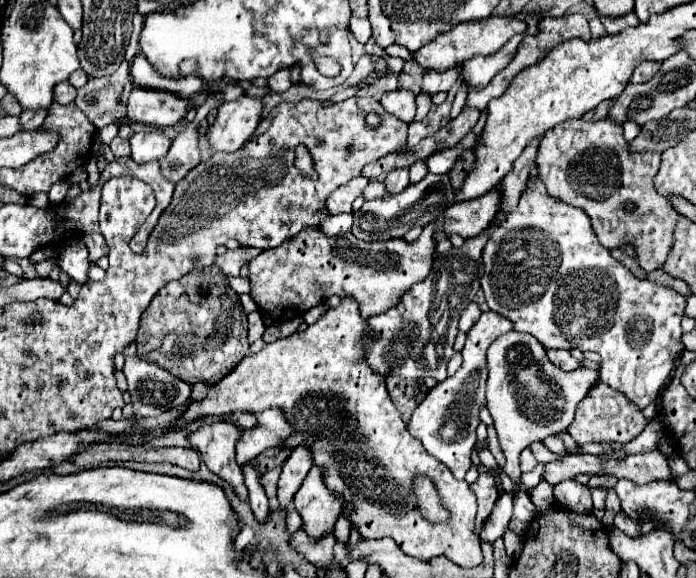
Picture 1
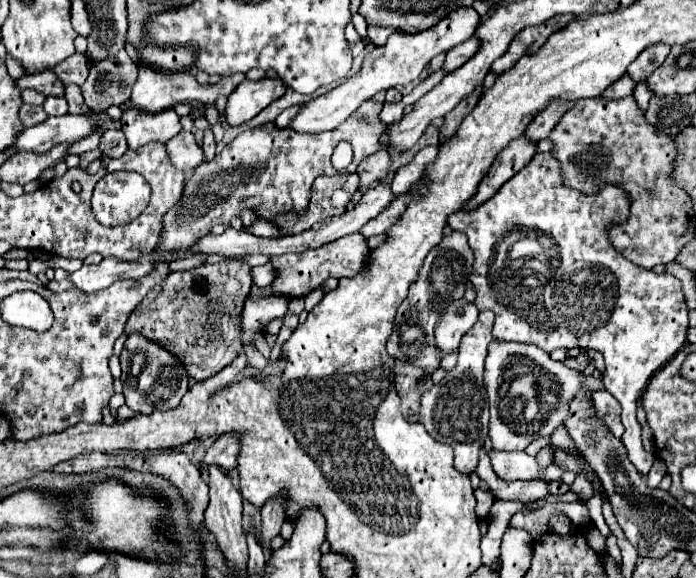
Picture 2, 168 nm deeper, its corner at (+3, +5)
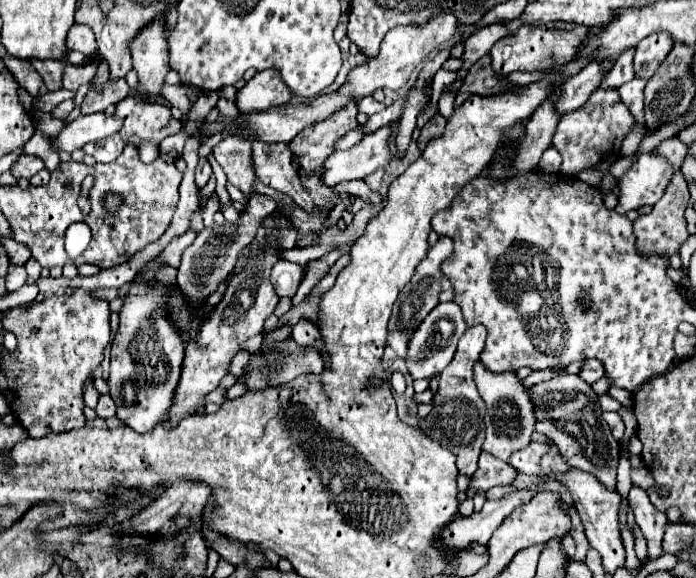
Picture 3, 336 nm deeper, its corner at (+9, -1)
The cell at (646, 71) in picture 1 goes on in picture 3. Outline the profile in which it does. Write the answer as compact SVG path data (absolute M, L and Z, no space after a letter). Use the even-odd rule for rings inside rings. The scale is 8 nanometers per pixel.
M654 33L654 35L646 37L644 41L640 41L640 45L634 51L636 77L648 81L656 73L660 63L668 57L668 53L672 51L672 45L674 43L668 37L668 33Z

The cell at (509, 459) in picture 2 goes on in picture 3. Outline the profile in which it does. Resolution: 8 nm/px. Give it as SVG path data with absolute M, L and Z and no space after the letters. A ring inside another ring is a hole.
M482 451L478 471L472 477L472 487L476 491L488 491L496 485L512 485L516 475L518 475L518 471L512 469L512 465L498 461L496 457Z

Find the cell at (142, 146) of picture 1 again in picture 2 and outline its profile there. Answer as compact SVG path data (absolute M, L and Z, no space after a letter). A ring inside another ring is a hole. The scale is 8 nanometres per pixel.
M130 107L122 113L120 123L130 149L138 149L150 141L166 143L182 131L180 117L176 115L174 109L166 109L160 113L146 113L138 111L136 107Z

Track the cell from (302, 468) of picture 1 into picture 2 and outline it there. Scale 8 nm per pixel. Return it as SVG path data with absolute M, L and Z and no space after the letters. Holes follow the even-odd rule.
M270 499L266 507L262 507L262 525L260 525L260 545L270 549L270 541L280 535L280 527L284 523L282 515L282 499Z

